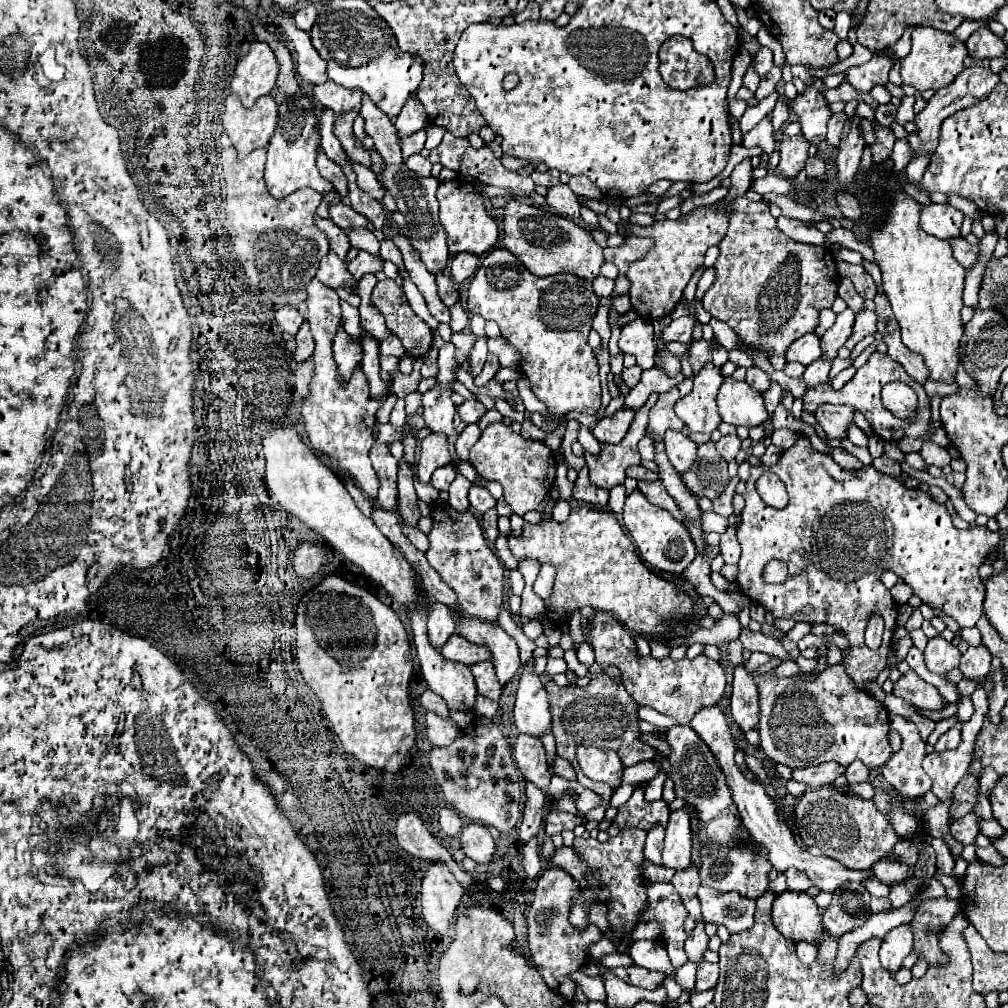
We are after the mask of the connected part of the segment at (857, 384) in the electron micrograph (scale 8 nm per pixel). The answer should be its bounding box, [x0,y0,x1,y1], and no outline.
[804,351,930,441]

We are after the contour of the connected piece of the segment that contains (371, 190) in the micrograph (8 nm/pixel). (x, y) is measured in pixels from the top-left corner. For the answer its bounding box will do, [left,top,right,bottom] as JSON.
[348,159,384,201]

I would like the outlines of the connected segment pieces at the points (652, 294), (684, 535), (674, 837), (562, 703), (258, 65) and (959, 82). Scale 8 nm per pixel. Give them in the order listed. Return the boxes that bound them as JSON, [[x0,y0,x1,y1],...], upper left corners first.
[[626,205,728,321],[622,489,696,573],[662,809,692,871],[544,675,656,822],[230,41,278,107],[906,67,1000,157]]

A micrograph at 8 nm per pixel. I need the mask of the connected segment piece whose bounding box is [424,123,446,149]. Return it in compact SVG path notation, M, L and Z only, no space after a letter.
M428 125L428 139L426 139L426 149L434 149L438 143L440 143L440 139L444 137L444 133L446 133L446 129L444 127L438 127L438 125Z

